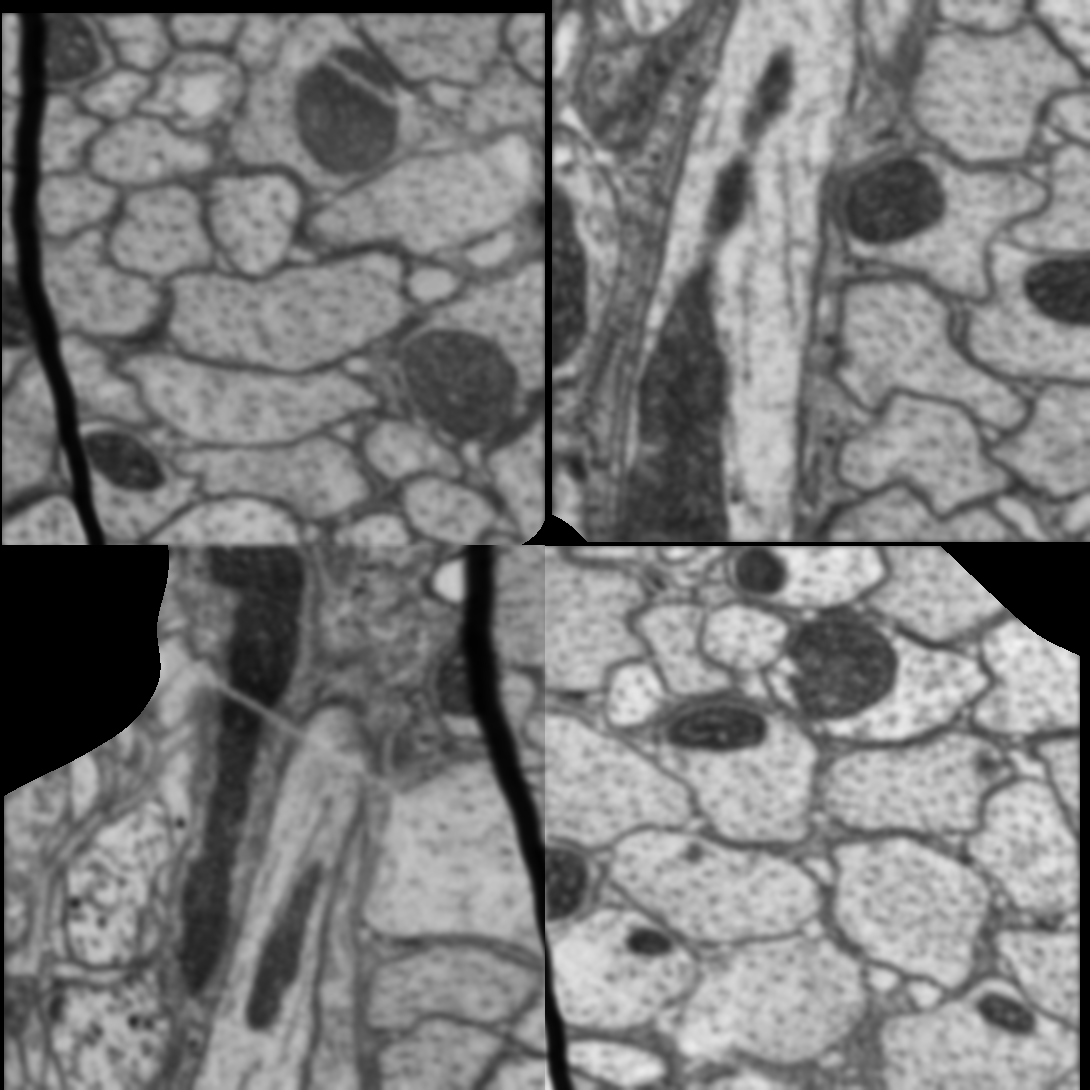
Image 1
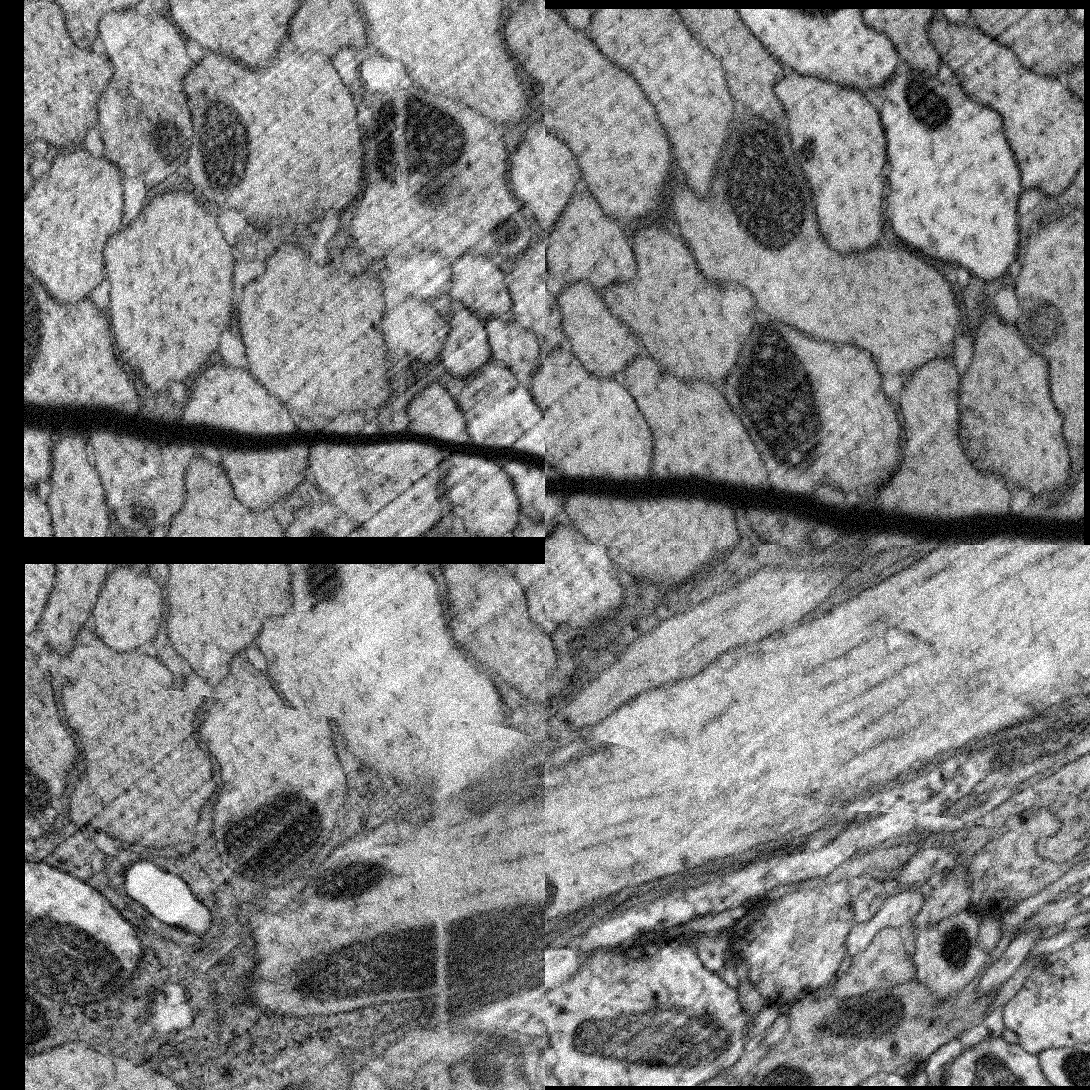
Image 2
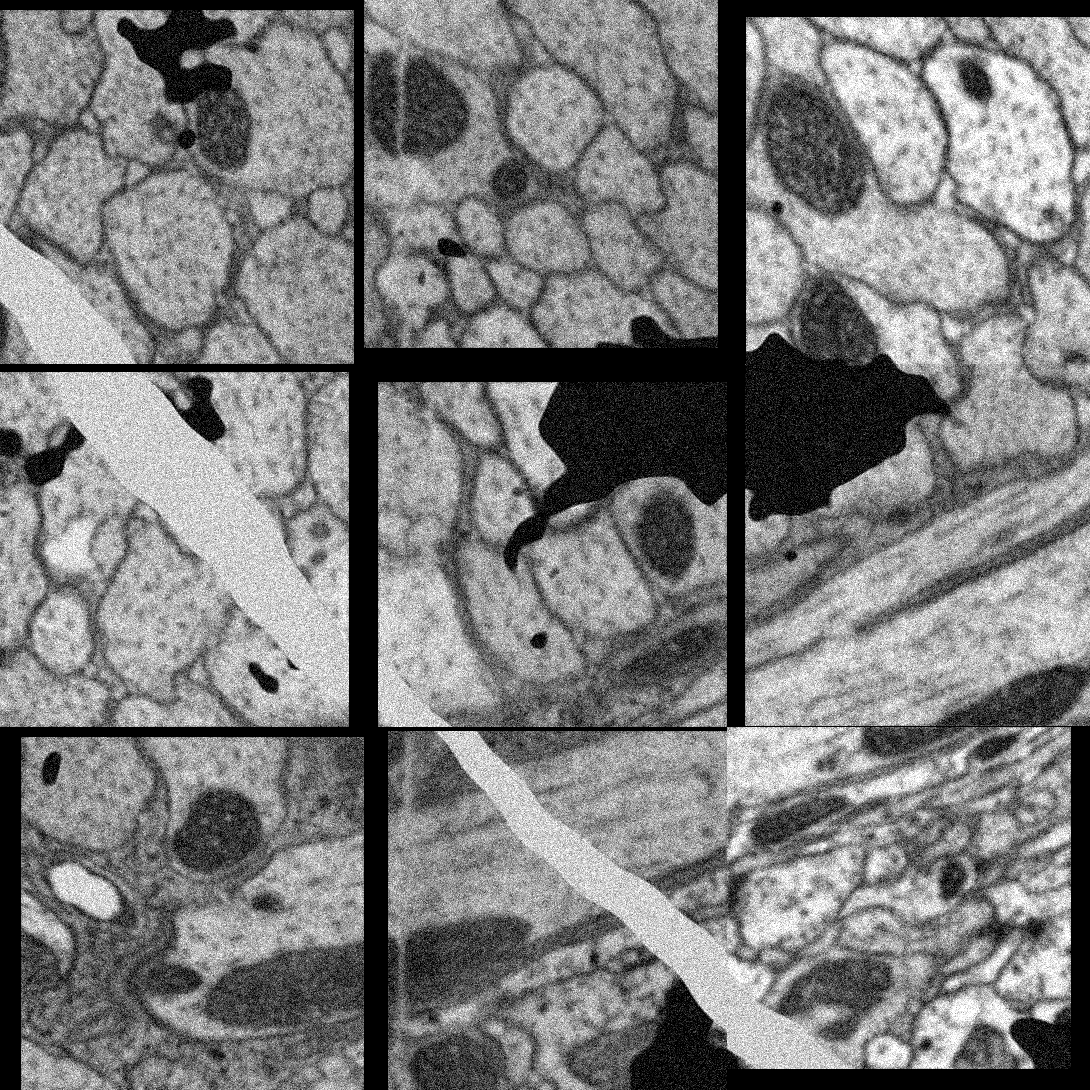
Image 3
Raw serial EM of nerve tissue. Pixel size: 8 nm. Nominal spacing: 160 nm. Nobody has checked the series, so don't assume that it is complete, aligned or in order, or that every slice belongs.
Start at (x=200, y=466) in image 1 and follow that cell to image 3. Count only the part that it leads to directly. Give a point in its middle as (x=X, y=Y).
(x=793, y=41)

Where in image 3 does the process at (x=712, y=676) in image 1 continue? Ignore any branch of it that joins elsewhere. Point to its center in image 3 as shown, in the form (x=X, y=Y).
(x=19, y=585)

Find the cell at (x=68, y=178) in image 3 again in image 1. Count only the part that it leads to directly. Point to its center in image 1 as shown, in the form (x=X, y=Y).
(x=1025, y=843)

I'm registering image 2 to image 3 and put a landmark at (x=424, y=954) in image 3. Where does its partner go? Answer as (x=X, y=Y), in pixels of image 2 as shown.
(x=464, y=943)

